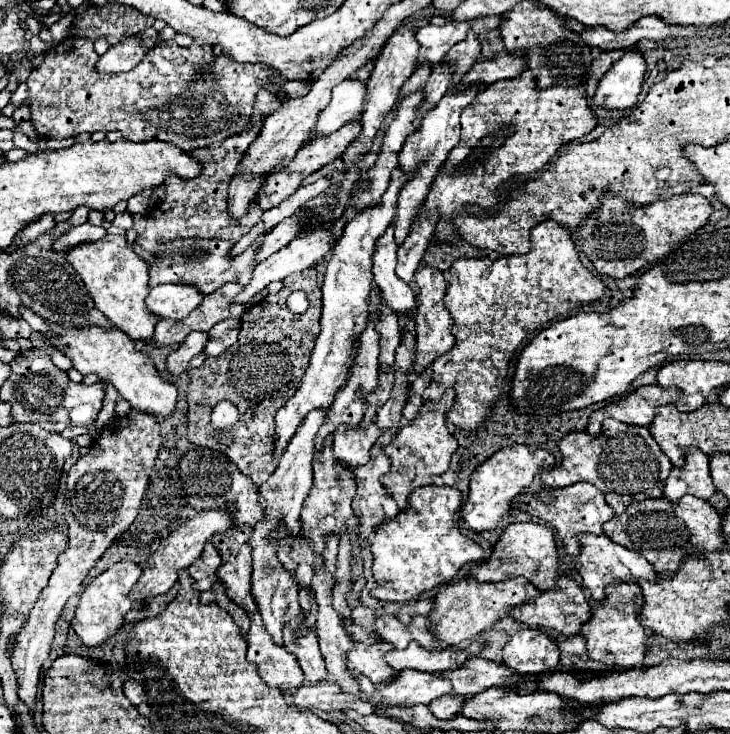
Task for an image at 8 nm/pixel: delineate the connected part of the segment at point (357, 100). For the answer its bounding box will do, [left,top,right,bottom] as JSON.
[306,81,366,143]

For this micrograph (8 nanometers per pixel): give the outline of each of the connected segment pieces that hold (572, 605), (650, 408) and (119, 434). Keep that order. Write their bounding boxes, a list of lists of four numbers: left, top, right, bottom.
[[510,577,590,635],[586,385,680,435],[12,409,160,713]]

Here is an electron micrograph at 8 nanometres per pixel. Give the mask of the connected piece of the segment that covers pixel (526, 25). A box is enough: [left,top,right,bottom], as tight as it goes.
[498,1,592,89]

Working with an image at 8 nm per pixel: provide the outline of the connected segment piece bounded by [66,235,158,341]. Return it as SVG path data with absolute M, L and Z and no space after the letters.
M106 235L98 241L80 243L68 249L66 261L76 269L80 279L84 281L94 305L130 339L150 339L154 333L154 325L158 317L152 317L146 311L146 295L148 295L148 263L140 259L134 249L126 243L122 235Z

